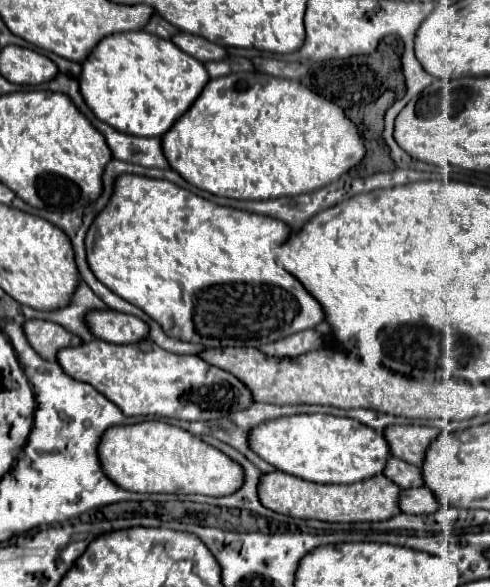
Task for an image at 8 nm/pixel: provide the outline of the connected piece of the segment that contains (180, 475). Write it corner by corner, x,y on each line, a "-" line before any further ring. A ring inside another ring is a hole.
163,421
111,427
101,435
97,453
103,473
121,489
163,489
165,493
221,497
227,493
209,491
237,491
239,483
243,483
243,469
235,461
199,437

